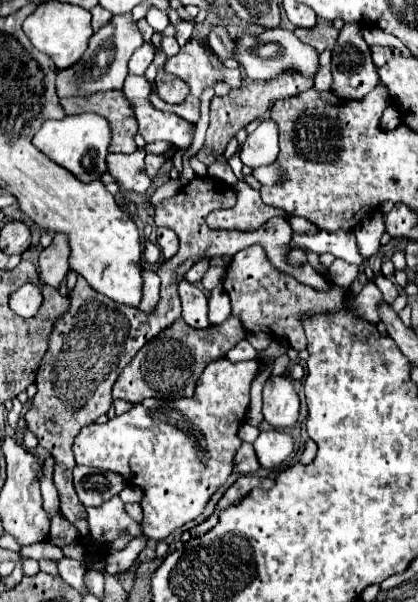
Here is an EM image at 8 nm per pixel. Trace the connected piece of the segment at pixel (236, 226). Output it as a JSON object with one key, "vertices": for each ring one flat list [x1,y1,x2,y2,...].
{"vertices":[[244,180,234,184,238,202,230,210,216,210,208,216,208,226,216,230,254,230,262,222,274,216,288,216,286,210,272,208,262,202,260,192,250,188]]}

